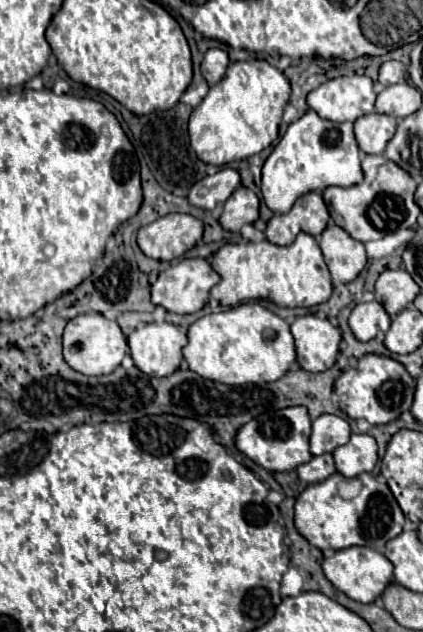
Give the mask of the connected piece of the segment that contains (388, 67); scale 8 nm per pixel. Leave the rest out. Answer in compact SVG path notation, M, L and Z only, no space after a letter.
M385 61L379 69L379 83L383 83L385 87L399 83L405 79L405 73L407 73L407 69L401 61Z

